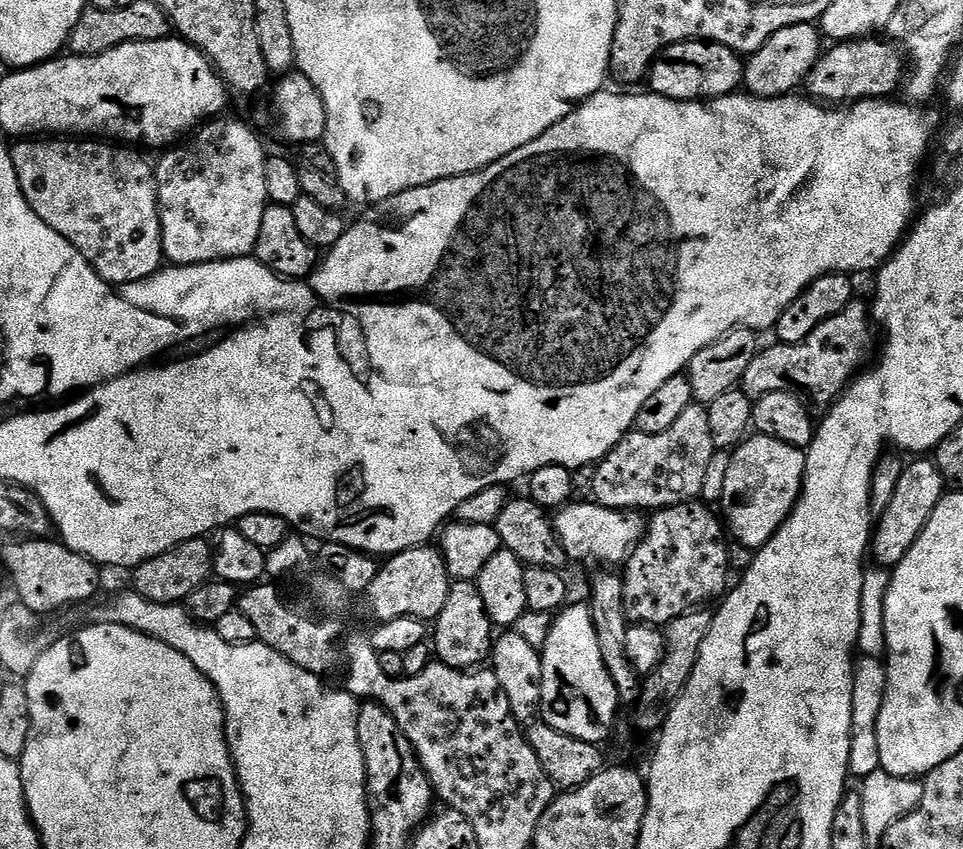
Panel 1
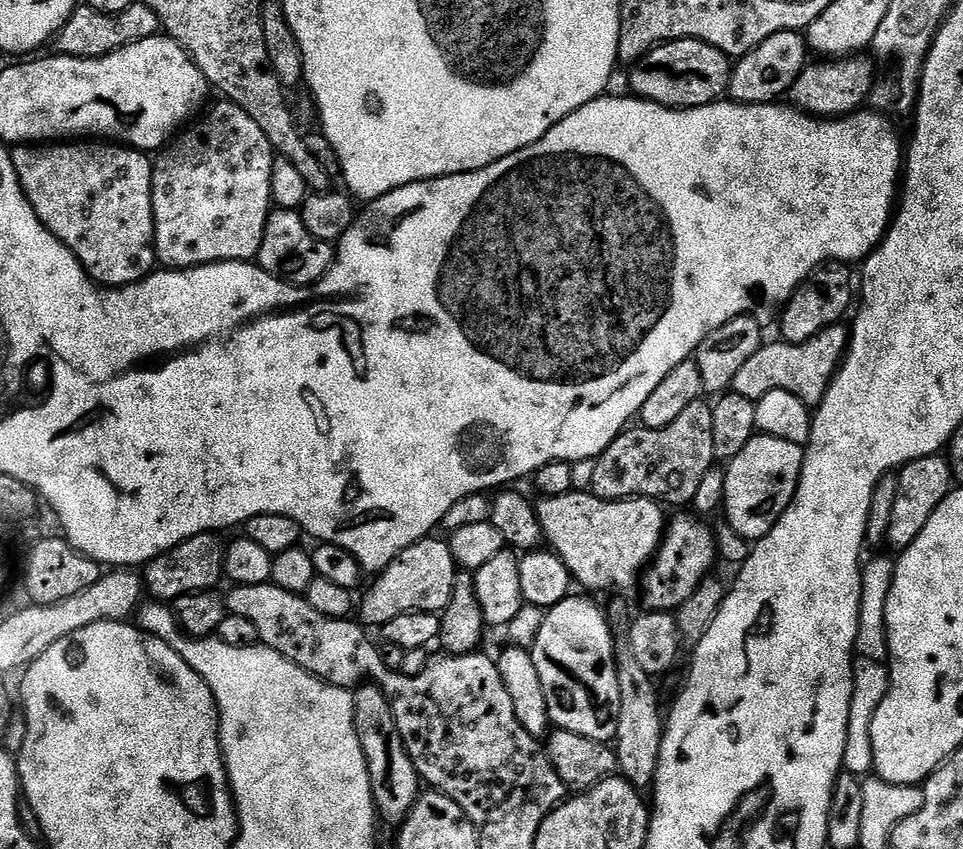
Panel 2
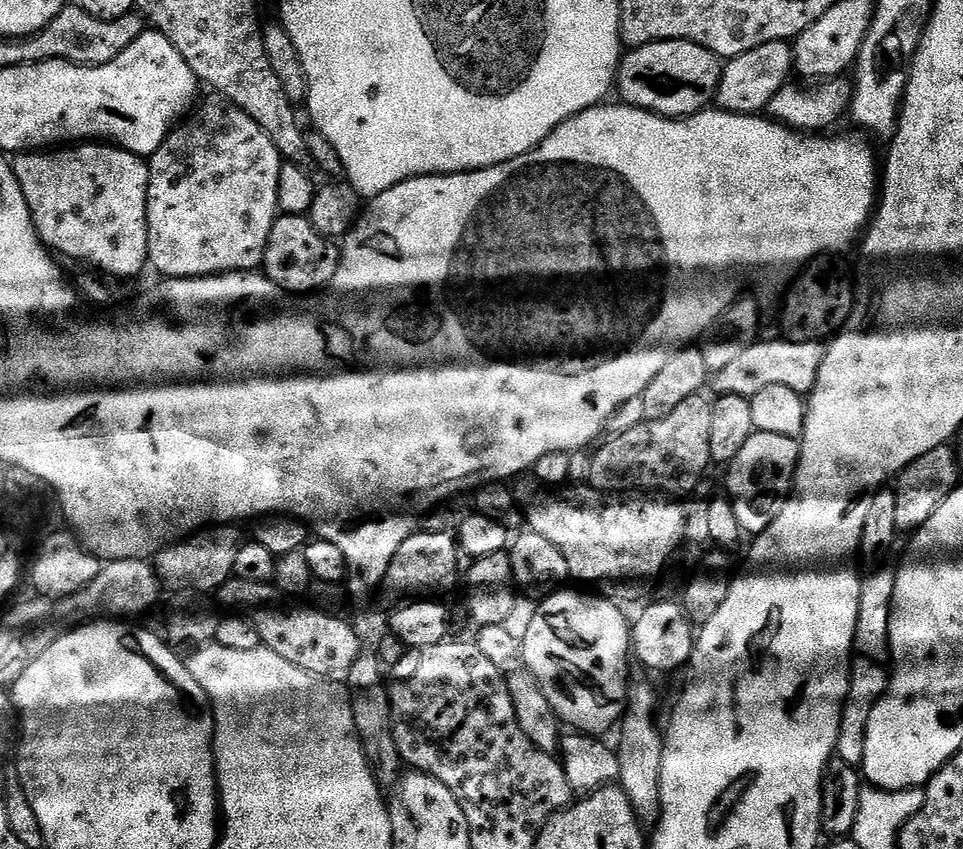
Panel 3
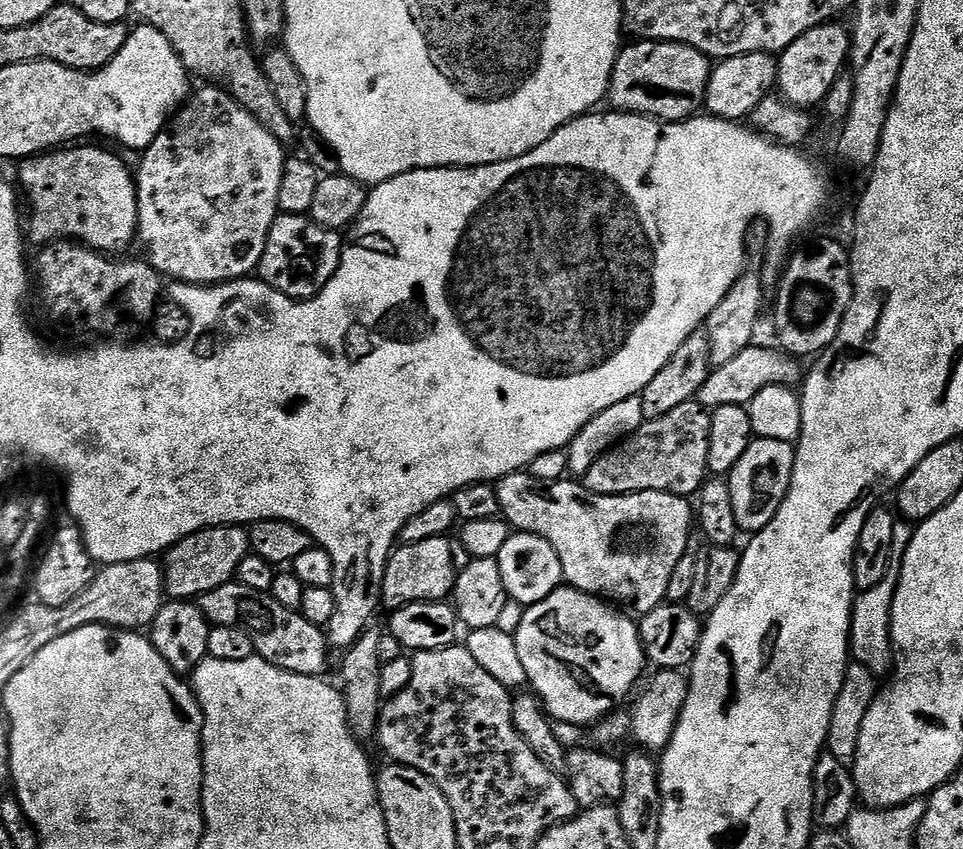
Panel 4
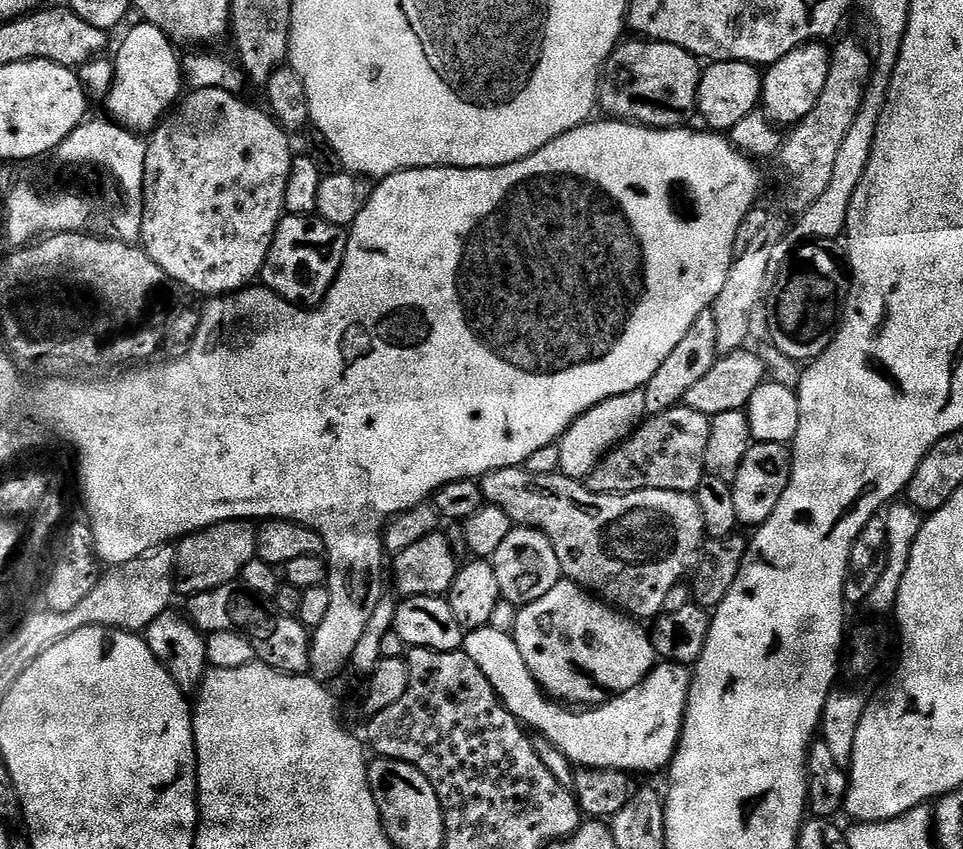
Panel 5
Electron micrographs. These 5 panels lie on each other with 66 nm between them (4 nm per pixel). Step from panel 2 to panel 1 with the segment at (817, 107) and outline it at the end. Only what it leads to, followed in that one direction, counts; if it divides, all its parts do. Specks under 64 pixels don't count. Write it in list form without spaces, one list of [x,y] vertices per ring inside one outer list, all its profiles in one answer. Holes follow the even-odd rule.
[[[875,36],[835,43],[832,49],[817,57],[804,83],[805,89],[809,90],[807,93],[817,101],[838,106],[859,100],[891,97],[892,92],[897,91],[903,83],[906,64],[893,43],[880,39]]]

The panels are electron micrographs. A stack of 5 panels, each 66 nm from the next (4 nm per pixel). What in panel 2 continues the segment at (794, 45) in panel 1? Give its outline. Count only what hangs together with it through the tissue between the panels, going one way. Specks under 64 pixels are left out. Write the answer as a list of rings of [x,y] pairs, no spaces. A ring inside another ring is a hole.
[[[779,32],[735,61],[727,95],[738,104],[770,104],[787,97],[809,63],[808,41],[800,32]]]

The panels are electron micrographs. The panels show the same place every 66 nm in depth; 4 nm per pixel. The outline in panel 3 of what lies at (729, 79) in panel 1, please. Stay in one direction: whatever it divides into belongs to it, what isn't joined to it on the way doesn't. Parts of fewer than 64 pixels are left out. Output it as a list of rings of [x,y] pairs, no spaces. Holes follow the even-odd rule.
[[[659,40],[625,51],[614,84],[618,92],[620,88],[619,99],[630,108],[641,108],[669,118],[687,118],[705,111],[715,101],[721,71],[721,57],[715,56],[710,50],[689,40]]]

